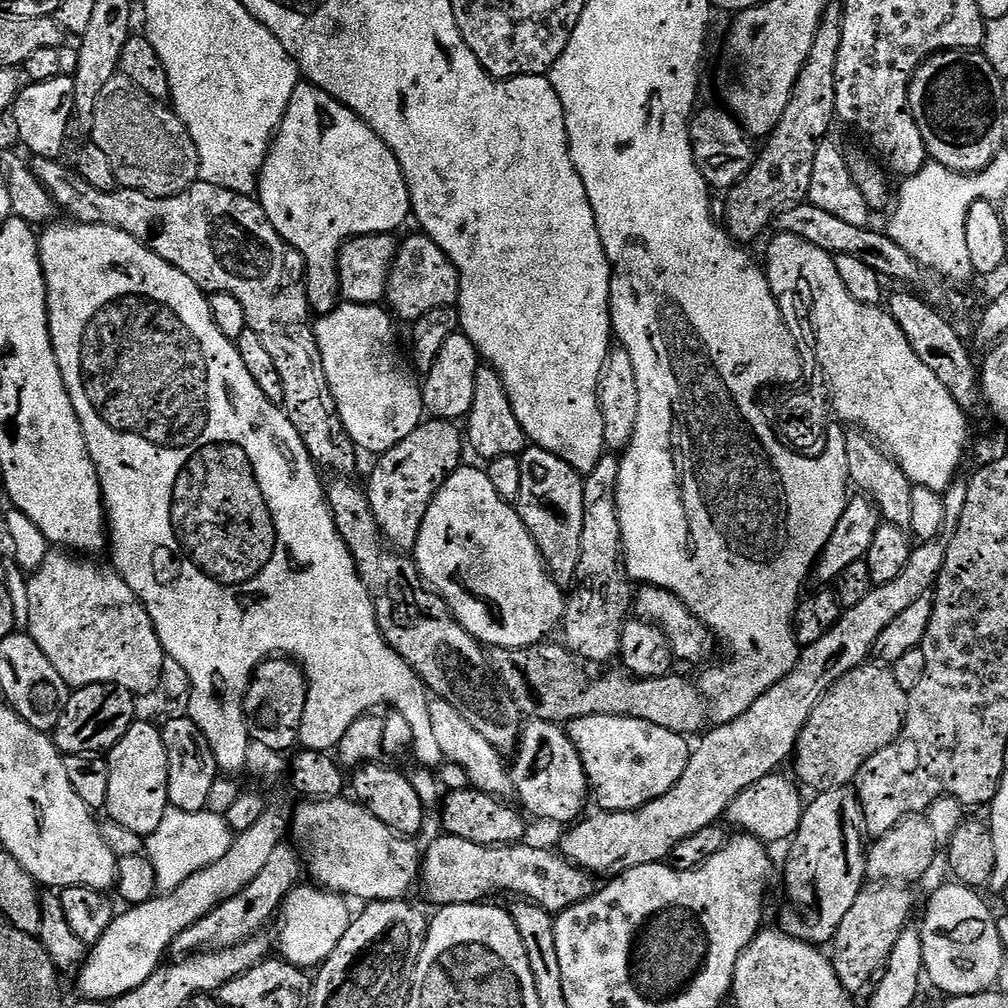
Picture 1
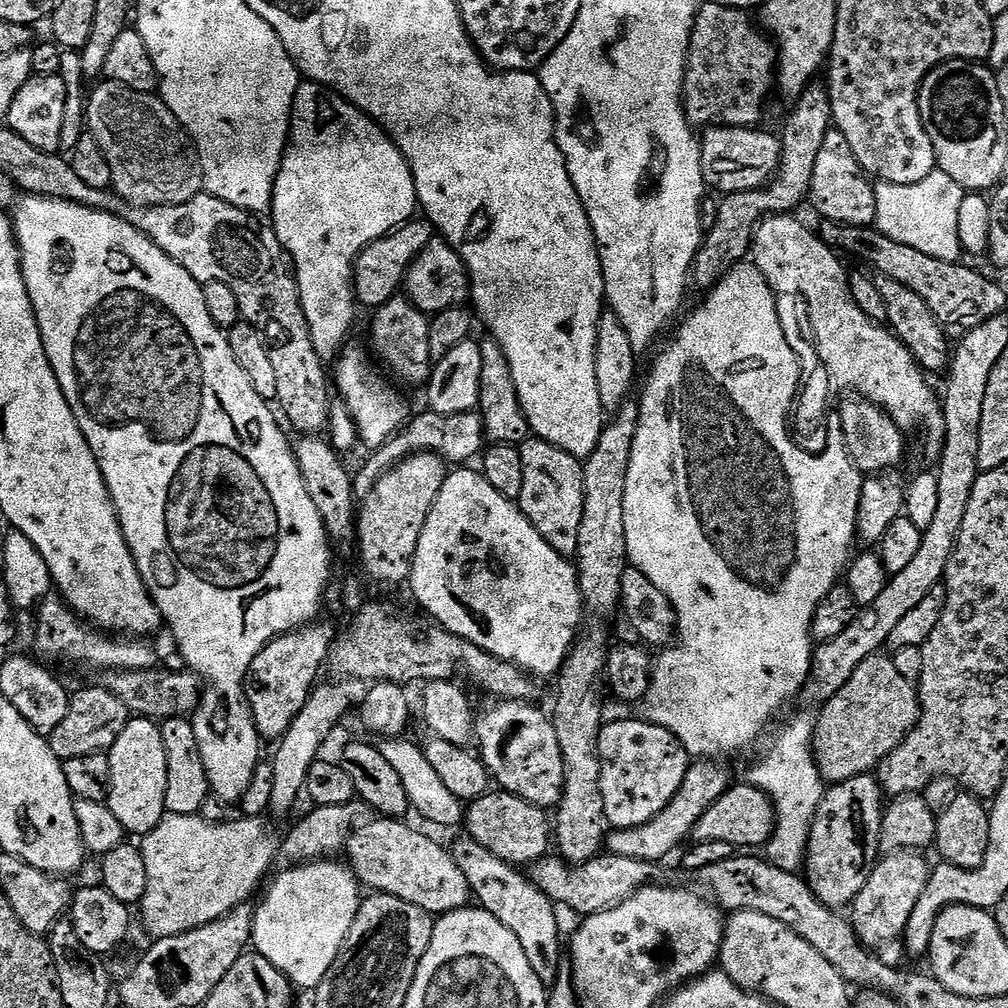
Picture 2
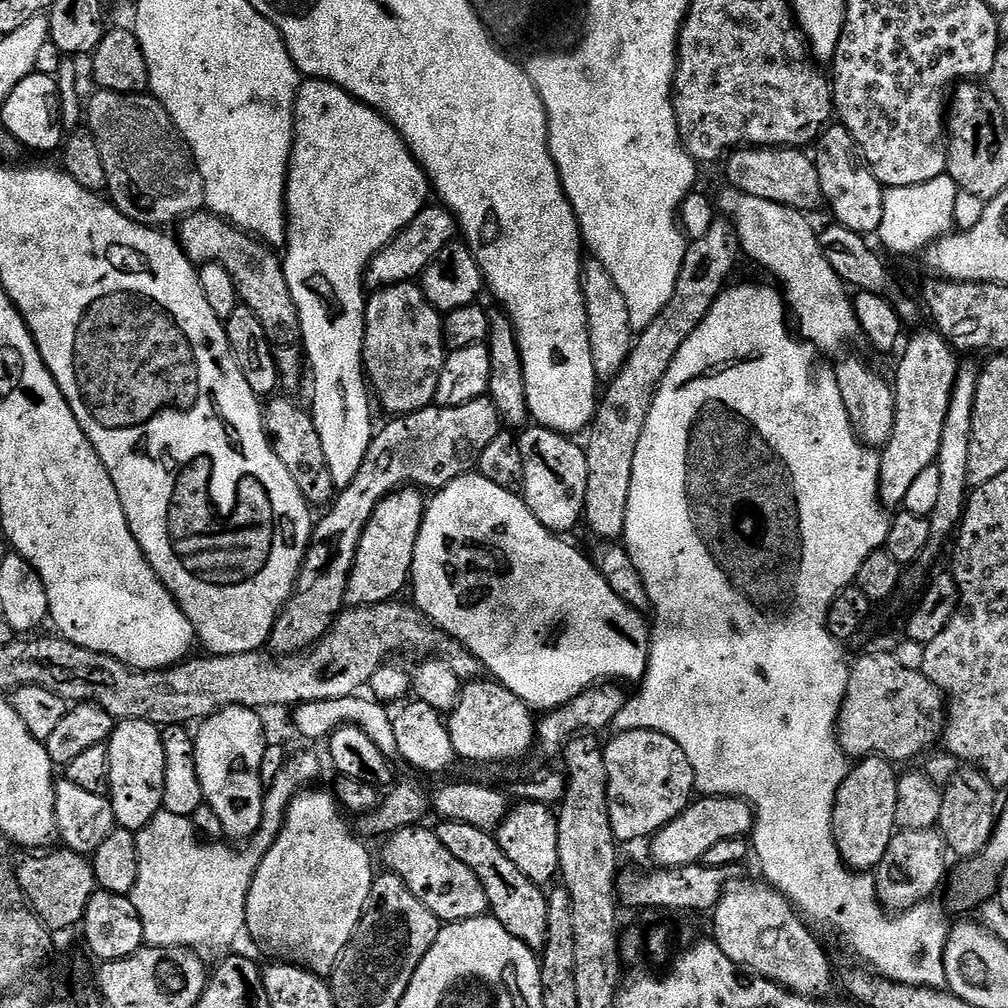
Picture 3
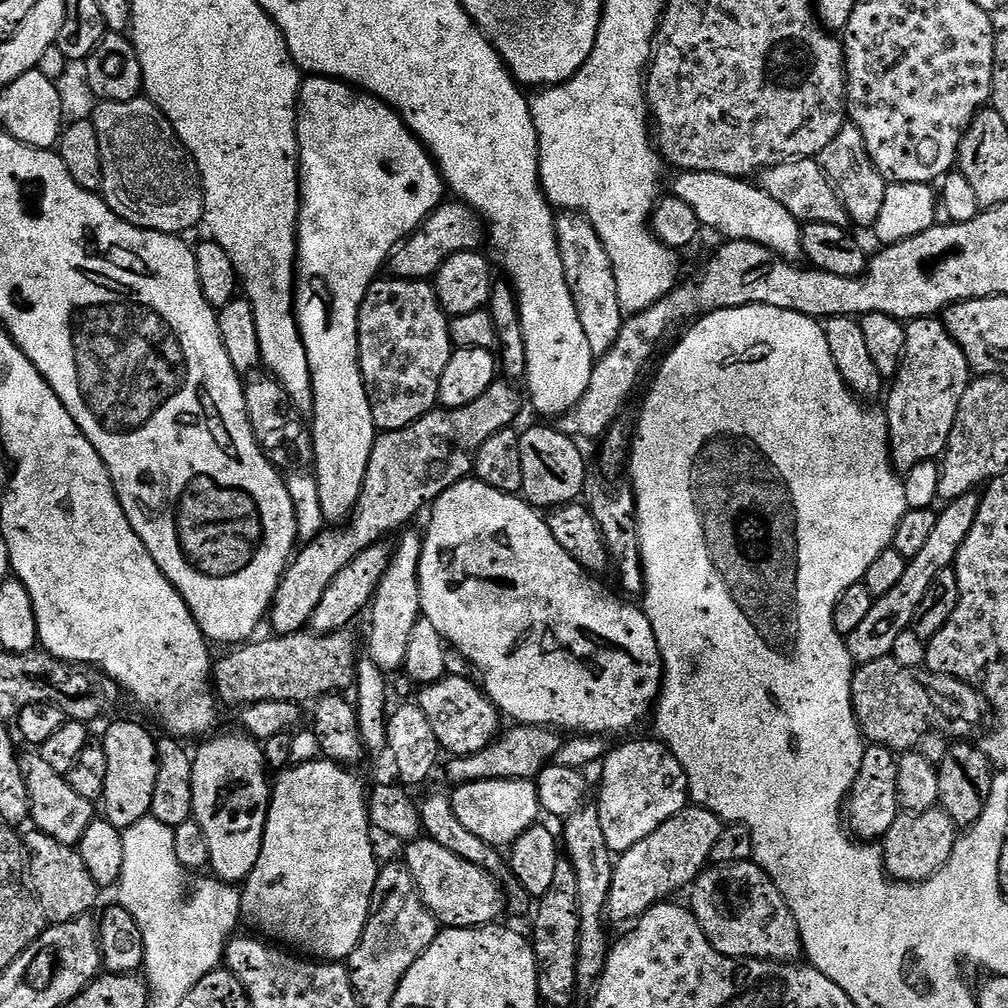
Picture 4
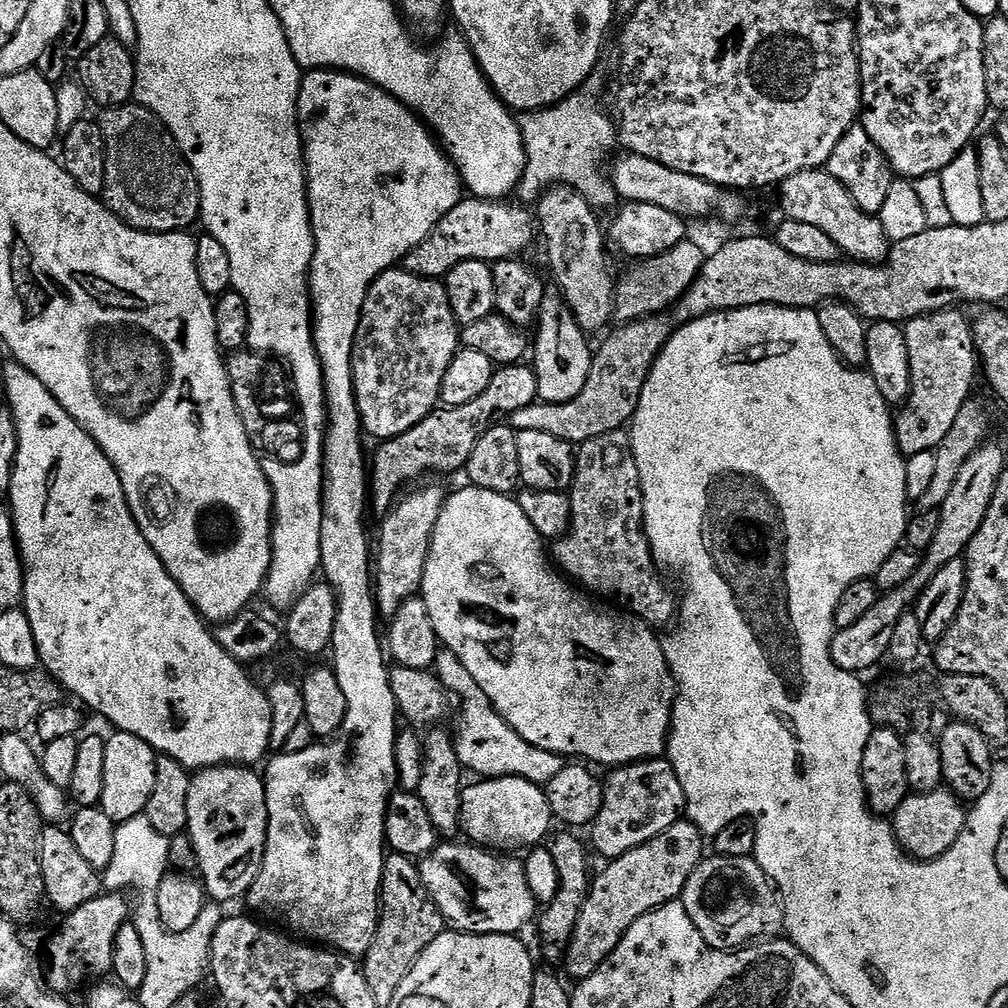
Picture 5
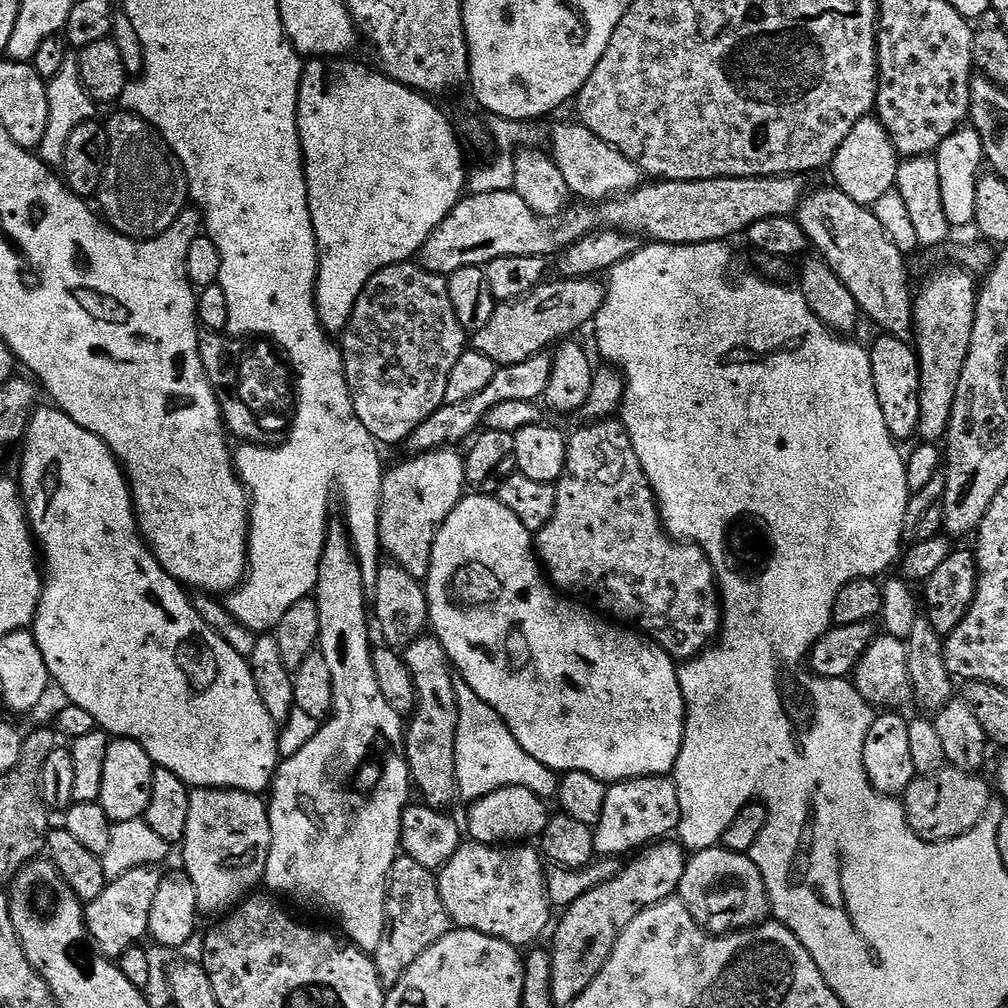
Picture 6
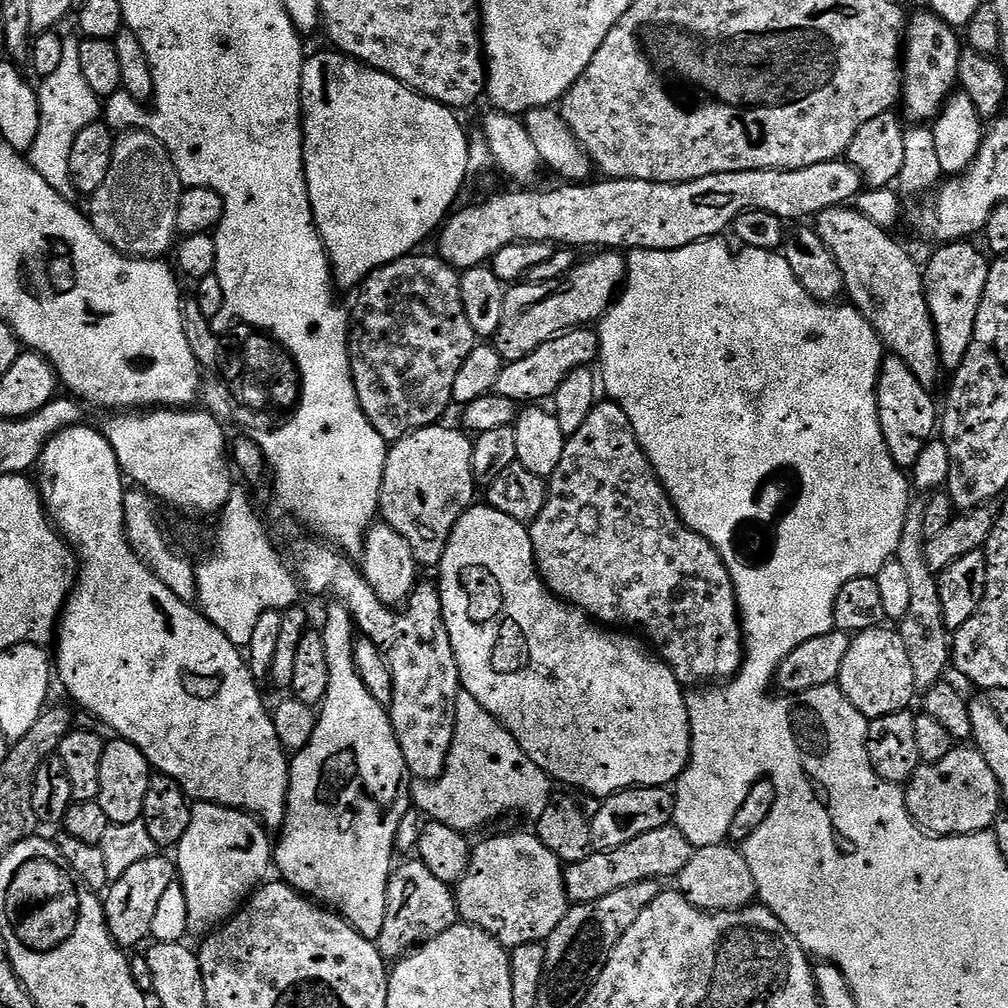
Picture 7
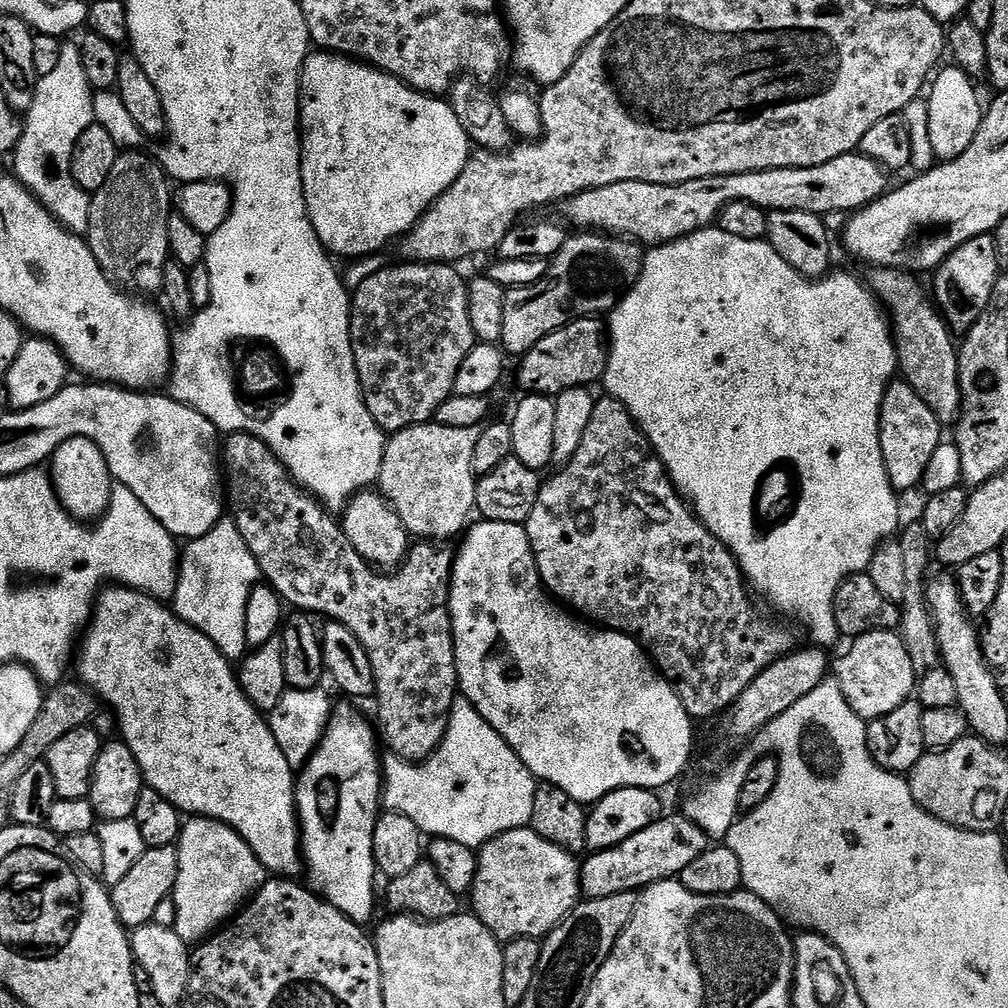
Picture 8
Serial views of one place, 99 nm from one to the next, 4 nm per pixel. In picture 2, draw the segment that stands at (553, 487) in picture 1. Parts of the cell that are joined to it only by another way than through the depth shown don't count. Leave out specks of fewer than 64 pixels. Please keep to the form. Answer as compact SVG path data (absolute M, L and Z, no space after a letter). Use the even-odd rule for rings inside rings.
M530 438L519 445L522 454L522 494L518 507L524 517L562 556L575 557L584 513L584 466L577 457L545 440Z

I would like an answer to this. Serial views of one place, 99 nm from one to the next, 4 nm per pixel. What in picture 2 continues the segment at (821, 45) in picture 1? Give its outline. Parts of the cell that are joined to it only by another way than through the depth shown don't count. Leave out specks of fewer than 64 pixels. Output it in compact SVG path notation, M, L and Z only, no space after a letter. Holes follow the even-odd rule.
M813 82L802 95L795 97L793 104L796 105L780 136L780 168L764 187L749 192L730 192L719 201L714 226L706 231L704 243L692 263L690 284L693 289L715 288L731 268L749 259L752 237L763 220L795 213L795 208L807 201L814 161L822 150L822 142L826 142L826 134L833 127L830 94L823 83Z

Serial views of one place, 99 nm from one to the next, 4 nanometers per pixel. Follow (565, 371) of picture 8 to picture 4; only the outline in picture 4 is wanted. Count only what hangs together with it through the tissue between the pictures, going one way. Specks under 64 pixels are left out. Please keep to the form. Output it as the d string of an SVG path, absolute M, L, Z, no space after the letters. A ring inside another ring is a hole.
M497 379L486 394L474 398L470 406L437 406L402 430L377 435L356 509L343 526L325 527L314 539L307 541L284 571L270 609L270 628L275 635L289 636L305 631L312 623L314 610L318 610L318 602L322 602L322 594L326 594L326 586L338 578L340 571L359 552L381 543L390 532L403 529L407 520L414 519L424 507L425 511L435 504L447 488L453 488L459 480L473 475L482 442L486 442L490 434L498 434L498 430L517 423L516 415L526 400L521 389L519 392L516 388L519 387L507 379Z

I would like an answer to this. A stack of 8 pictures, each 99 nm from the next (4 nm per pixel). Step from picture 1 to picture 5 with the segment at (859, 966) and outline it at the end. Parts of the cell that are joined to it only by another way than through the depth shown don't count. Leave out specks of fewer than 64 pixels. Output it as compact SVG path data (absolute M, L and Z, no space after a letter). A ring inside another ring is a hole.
M941 786L932 792L912 792L898 806L898 810L892 813L890 823L896 841L900 847L912 857L913 860L937 860L962 834L966 826L968 808L965 801Z

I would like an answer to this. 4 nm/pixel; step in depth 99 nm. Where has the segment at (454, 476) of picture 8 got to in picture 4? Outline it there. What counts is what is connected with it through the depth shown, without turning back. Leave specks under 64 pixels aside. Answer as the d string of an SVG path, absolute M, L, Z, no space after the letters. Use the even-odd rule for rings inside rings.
M405 531L397 544L392 548L392 557L386 566L386 574L382 574L382 582L372 596L370 613L372 612L372 629L368 632L367 659L374 662L385 674L400 672L406 658L406 646L410 642L410 633L422 618L420 607L420 563L424 549L424 537L418 531Z

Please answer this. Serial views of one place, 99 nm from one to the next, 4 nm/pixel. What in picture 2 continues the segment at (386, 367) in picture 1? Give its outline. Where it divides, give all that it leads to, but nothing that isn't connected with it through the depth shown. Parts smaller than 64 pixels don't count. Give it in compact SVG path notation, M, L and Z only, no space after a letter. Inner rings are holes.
M345 347L339 353L334 364L336 367L336 372L334 368L334 384L335 387L336 384L340 387L340 394L344 398L343 405L352 415L352 421L356 424L359 443L365 444L368 450L375 450L381 448L408 423L410 411L408 412L407 402L400 397L399 390L401 391L401 389L377 367L373 357L369 356L360 348ZM371 359L374 365L372 365Z

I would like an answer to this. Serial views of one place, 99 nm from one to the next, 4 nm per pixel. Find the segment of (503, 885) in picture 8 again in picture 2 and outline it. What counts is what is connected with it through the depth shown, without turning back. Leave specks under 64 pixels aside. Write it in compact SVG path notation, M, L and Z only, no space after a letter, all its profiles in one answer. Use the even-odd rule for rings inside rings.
M377 818L348 839L346 860L356 879L373 893L384 892L429 914L456 912L473 899L466 874L458 870L451 851L400 818Z

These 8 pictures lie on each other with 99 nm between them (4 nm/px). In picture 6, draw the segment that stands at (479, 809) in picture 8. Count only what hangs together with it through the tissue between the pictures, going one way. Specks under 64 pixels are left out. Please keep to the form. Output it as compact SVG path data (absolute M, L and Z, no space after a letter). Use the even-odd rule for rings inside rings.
M464 680L456 681L456 697L458 698L458 738L456 739L456 790L461 801L475 802L486 794L503 788L525 788L534 794L548 798L554 792L554 774L538 758L530 758L522 746L518 746L518 738L510 734L506 722L495 712L489 704L482 702L474 690Z

